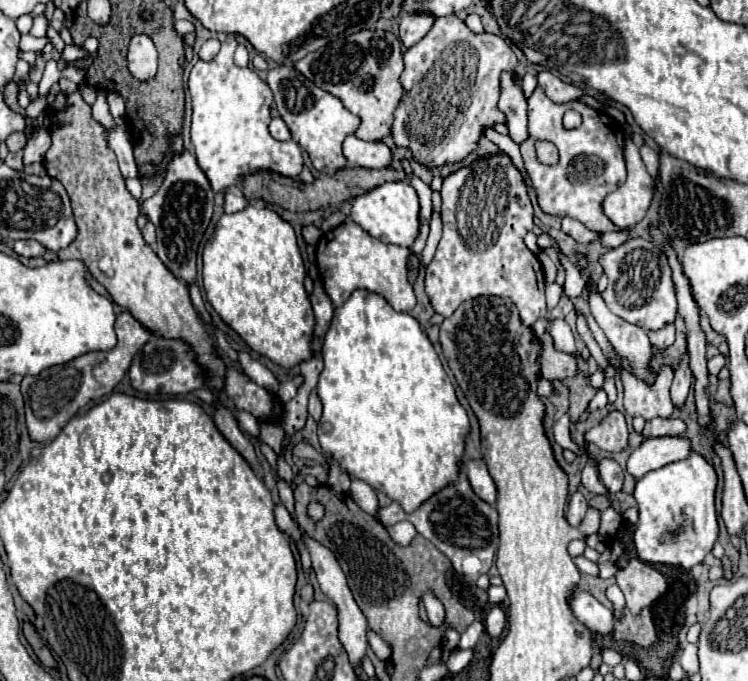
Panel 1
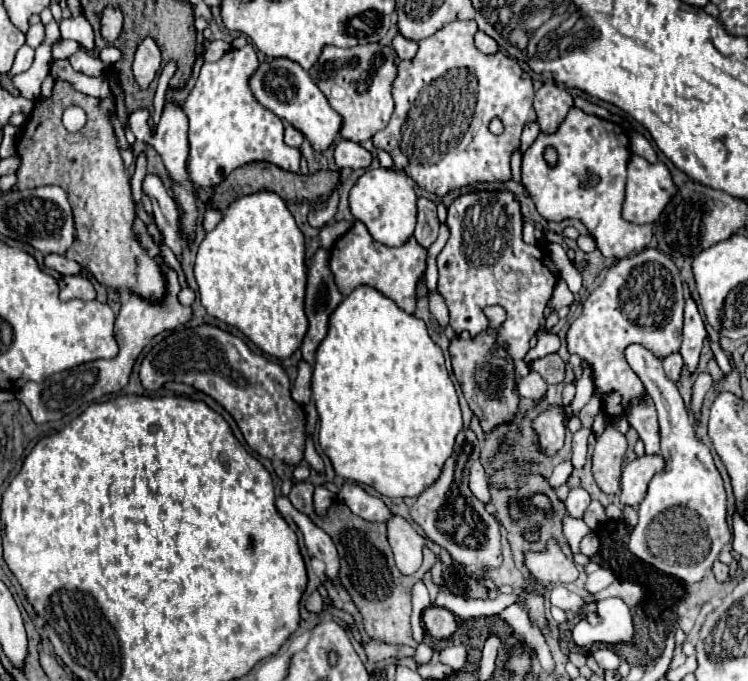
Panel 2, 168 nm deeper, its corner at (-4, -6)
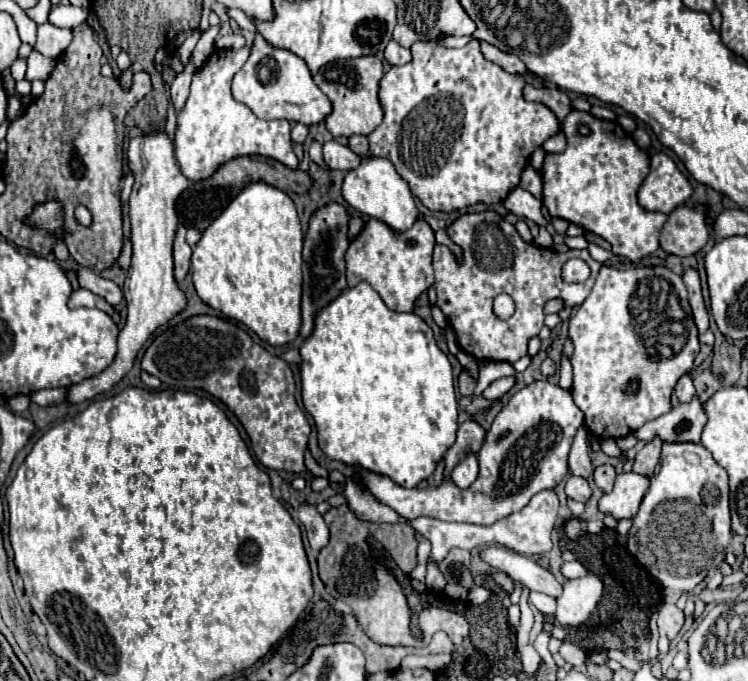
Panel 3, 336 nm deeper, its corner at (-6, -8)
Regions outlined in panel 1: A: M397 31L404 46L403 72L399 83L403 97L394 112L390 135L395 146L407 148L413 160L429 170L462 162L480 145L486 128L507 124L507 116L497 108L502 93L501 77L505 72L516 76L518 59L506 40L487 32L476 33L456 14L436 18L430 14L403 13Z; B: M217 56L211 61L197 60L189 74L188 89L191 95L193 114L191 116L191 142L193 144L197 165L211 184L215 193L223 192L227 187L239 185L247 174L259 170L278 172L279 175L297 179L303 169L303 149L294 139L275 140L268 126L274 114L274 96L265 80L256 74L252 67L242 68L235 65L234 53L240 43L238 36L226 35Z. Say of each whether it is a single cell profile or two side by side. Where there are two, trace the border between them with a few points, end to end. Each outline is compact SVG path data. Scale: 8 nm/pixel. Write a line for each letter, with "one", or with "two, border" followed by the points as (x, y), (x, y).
A: two, border (436, 19), (420, 40), (405, 49)
B: one

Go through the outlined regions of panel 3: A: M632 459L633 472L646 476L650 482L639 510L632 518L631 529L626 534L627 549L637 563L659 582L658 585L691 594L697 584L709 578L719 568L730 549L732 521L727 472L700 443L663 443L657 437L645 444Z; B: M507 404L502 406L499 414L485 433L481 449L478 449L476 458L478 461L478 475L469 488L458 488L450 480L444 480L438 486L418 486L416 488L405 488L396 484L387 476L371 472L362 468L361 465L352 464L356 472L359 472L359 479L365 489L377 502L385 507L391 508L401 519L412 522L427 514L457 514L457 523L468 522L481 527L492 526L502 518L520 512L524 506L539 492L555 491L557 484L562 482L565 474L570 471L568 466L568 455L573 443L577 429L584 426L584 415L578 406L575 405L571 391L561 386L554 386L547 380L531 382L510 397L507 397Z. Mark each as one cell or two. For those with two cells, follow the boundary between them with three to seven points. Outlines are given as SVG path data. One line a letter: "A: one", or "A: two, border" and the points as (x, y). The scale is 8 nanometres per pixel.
A: two, border (663, 443), (661, 445), (659, 461), (651, 478)
B: one

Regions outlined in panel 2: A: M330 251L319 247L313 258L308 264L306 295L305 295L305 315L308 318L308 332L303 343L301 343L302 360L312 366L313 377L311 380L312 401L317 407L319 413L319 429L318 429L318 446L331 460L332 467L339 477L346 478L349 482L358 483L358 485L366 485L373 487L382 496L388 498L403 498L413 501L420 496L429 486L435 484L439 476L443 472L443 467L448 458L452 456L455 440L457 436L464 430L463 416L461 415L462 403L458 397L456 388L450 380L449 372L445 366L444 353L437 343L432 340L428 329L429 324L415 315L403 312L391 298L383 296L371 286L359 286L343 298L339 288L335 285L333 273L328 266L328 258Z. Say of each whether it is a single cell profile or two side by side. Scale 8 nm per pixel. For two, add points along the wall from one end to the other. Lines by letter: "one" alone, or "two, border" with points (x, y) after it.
A: two, border (344, 298), (334, 308), (328, 318), (328, 329), (316, 349), (313, 366)

